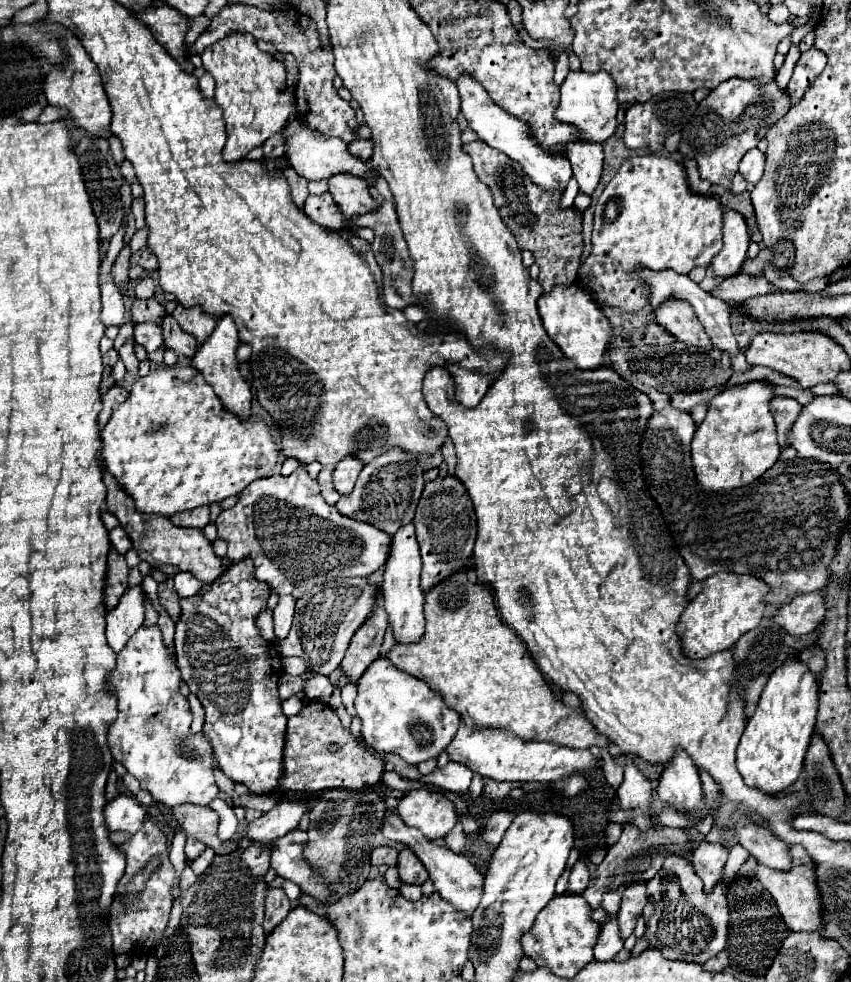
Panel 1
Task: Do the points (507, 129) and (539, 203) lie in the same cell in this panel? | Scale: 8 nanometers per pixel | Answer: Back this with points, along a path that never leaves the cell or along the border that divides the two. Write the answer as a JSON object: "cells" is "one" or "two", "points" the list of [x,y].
{"cells":"two","points":[[479,139],[483,140],[488,146],[501,150],[512,160],[515,160],[521,166],[523,173],[526,173],[526,176],[540,190],[552,193]]}

